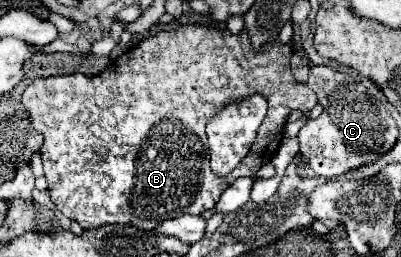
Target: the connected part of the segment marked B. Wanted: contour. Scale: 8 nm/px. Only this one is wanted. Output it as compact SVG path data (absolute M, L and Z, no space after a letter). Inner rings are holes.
M189 24L171 32L161 32L129 48L99 76L69 74L33 80L23 92L23 104L33 128L45 138L41 156L51 202L63 216L79 222L83 228L121 224L153 230L163 220L181 214L201 214L203 210L213 208L227 186L241 176L255 178L263 162L275 156L289 112L295 108L307 112L317 104L313 90L293 78L289 68L291 54L293 48L289 44L283 46L277 40L263 46L259 52L251 50L245 30L239 36L233 36L229 30L219 32ZM251 94L261 94L269 100L269 112L263 120L257 142L231 176L217 178L209 168L205 124L229 102Z

